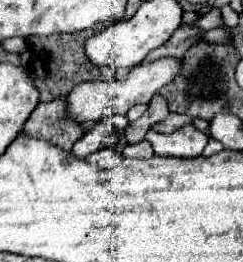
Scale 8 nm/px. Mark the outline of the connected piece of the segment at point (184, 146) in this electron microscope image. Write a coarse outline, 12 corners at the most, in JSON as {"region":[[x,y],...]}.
{"region":[[193,125],[169,135],[147,131],[157,155],[197,157],[207,135]]}

